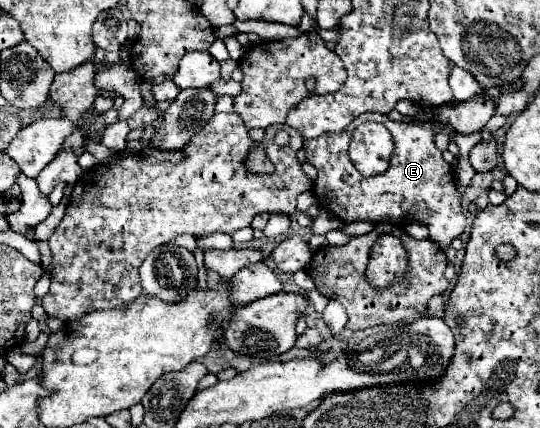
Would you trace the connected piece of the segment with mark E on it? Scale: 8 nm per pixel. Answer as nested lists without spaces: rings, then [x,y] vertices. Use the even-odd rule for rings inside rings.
[[[362,114],[354,118],[348,128],[340,134],[330,132],[314,140],[304,140],[308,152],[308,162],[316,166],[318,178],[314,194],[322,210],[332,212],[344,222],[376,222],[378,218],[392,216],[398,220],[416,220],[430,230],[430,240],[448,248],[454,238],[458,238],[466,228],[466,216],[462,212],[462,194],[456,188],[452,168],[444,162],[442,152],[434,144],[436,130],[426,124],[406,124],[392,122],[384,114]],[[380,122],[384,124],[394,138],[394,154],[390,168],[374,178],[362,176],[348,158],[350,134],[358,124]]]

